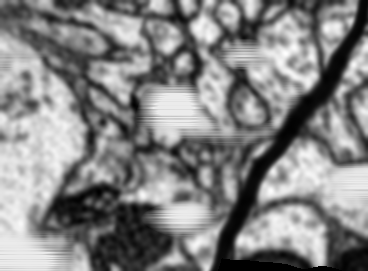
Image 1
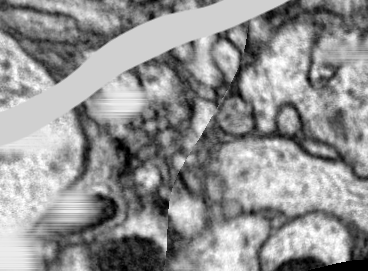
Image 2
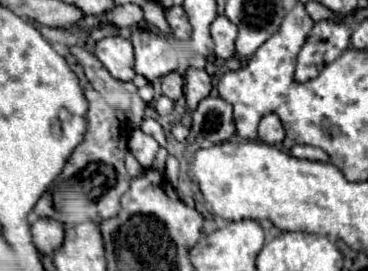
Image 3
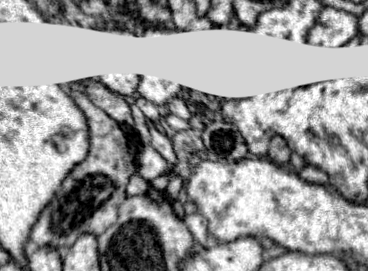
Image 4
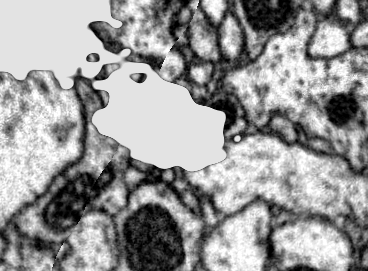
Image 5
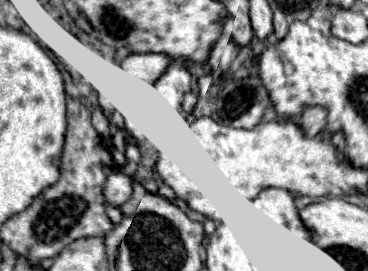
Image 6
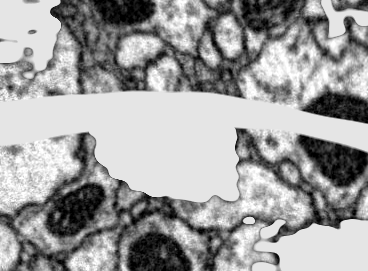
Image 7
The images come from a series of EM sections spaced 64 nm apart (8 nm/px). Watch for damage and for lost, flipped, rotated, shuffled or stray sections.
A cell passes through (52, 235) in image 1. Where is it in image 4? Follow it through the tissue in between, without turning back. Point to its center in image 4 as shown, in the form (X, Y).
(45, 265)

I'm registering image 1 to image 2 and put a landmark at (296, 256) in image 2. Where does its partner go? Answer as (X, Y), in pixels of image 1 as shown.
(274, 247)

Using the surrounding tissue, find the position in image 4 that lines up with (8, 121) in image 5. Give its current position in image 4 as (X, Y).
(5, 133)

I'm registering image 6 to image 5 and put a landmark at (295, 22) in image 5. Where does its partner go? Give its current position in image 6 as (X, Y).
(315, 3)

